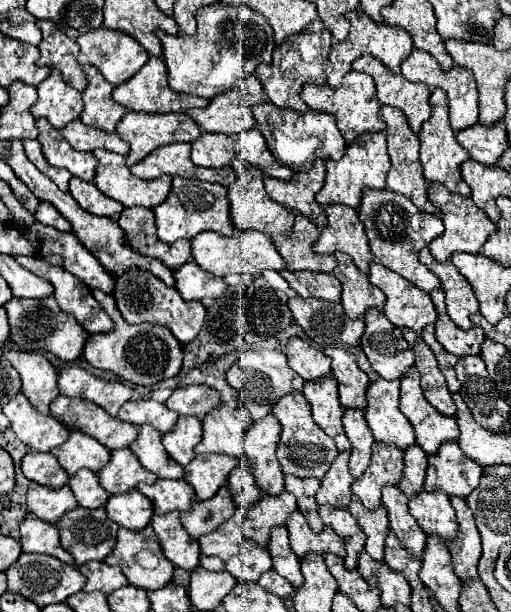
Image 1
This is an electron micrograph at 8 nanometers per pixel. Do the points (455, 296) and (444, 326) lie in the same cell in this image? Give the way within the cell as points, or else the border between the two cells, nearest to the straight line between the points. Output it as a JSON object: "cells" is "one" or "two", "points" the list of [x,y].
{"cells":"two","points":[[441,288],[444,291],[446,311],[450,319],[460,329],[468,330],[473,326]]}

